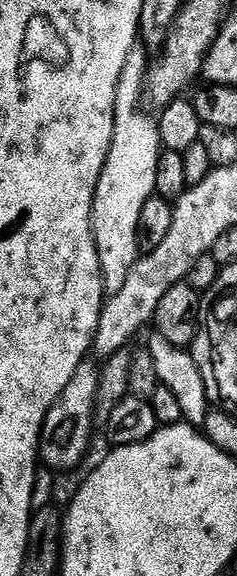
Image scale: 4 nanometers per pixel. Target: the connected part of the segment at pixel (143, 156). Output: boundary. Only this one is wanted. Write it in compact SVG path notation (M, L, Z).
M135 45L128 53L128 61L124 61L124 69L116 85L114 141L106 169L94 194L94 240L100 257L104 291L110 297L120 293L124 281L128 281L128 273L140 258L140 213L146 207L147 201L155 198L158 190L158 163L164 154L157 122L141 111L141 107L144 107L147 70L148 52L145 47Z

